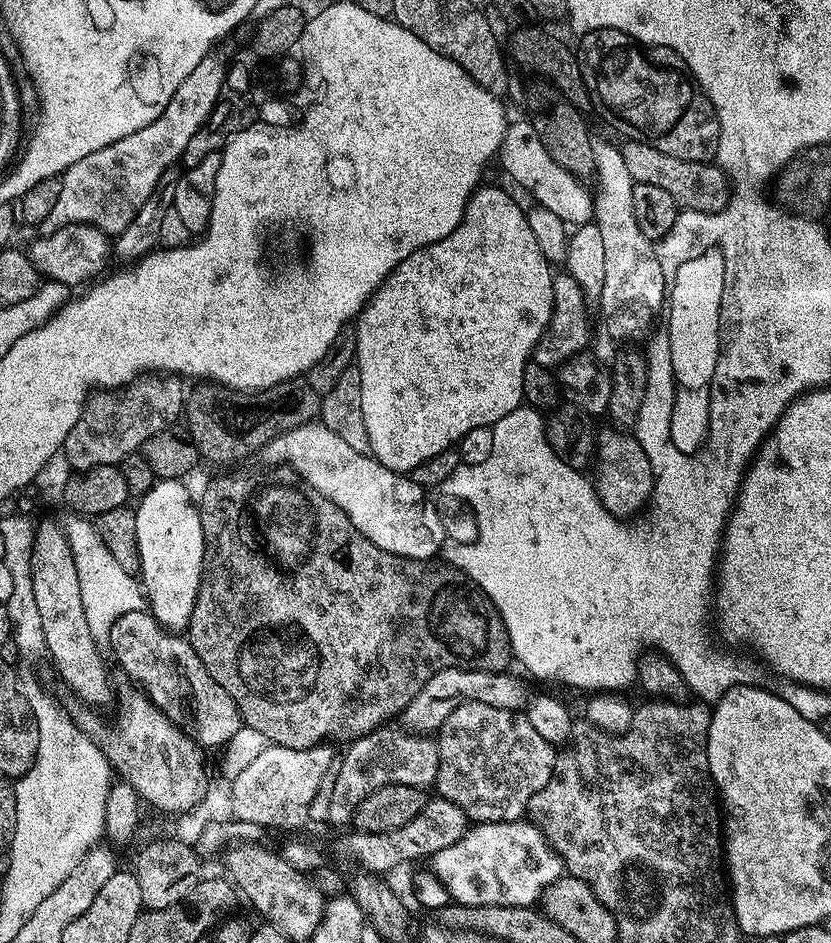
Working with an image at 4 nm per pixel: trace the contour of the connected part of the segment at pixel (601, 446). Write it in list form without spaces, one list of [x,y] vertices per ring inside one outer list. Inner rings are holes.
[[[620,426],[607,427],[601,427],[596,433],[594,487],[602,506],[606,506],[612,516],[630,518],[628,516],[638,508],[643,509],[649,503],[653,481],[650,458],[646,458],[646,450],[642,450],[631,431]]]

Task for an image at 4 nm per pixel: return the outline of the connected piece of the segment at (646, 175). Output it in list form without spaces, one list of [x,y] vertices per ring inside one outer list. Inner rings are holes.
[[[625,139],[623,143],[619,145],[622,162],[626,164],[626,170],[632,181],[646,186],[658,186],[661,190],[666,190],[666,194],[674,198],[677,209],[714,214],[721,212],[728,205],[730,181],[724,175],[724,170],[719,163],[703,164],[693,160],[674,158],[670,154],[662,154],[662,150],[641,140]]]

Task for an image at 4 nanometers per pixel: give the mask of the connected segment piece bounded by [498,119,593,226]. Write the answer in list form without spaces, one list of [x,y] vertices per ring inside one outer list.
[[[513,119],[504,131],[504,137],[500,142],[498,153],[498,164],[503,171],[509,172],[517,182],[522,182],[524,192],[532,195],[539,207],[558,214],[566,226],[579,226],[589,223],[593,219],[592,198],[593,193],[588,192],[583,183],[576,179],[576,176],[567,172],[542,146],[538,134],[532,129],[531,123],[527,119]]]

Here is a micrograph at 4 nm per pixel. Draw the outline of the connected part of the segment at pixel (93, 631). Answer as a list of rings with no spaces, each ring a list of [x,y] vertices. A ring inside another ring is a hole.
[[[70,516],[63,525],[64,535],[71,548],[78,570],[79,586],[82,588],[83,610],[86,611],[87,626],[91,638],[98,646],[111,641],[112,628],[122,614],[143,611],[146,596],[141,583],[131,572],[122,569],[106,544],[97,534],[95,525],[85,517]]]

